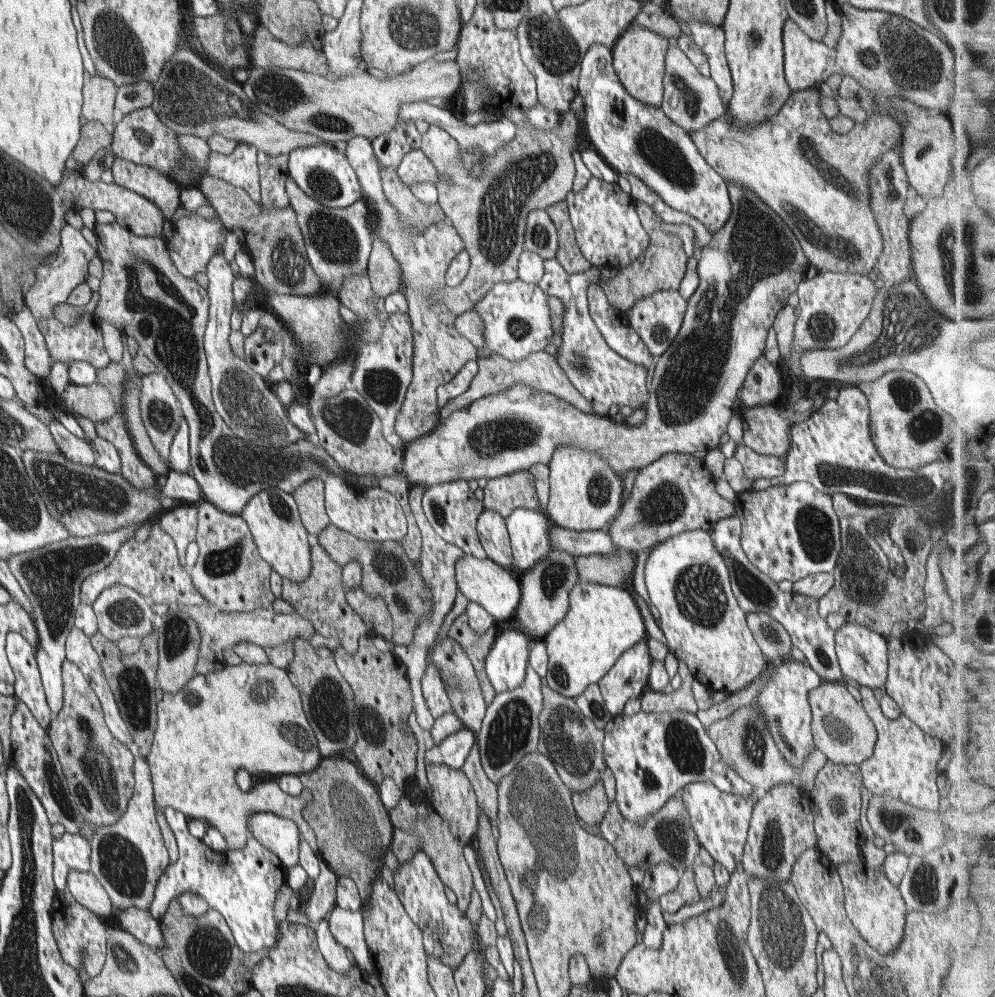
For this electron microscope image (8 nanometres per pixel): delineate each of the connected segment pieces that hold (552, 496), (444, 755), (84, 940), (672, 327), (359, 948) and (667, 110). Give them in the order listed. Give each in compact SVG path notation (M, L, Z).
M560 446L549 462L549 501L546 512L554 525L568 530L606 530L623 505L624 481L598 453Z
M462 727L453 735L447 736L425 754L425 763L447 764L452 768L462 768L474 745L477 735L472 729Z
M67 885L55 894L51 917L54 919L52 930L55 933L56 942L59 943L60 954L63 955L64 962L75 967L78 972L84 969L91 978L100 974L104 966L106 940L108 940L108 926L105 921L75 899L67 890Z
M679 289L657 290L640 300L637 300L632 308L627 310L631 327L642 337L649 351L658 358L668 350L672 341L676 339L682 326L684 315L688 306L688 299L685 299Z
M336 904L327 919L333 938L340 946L352 952L357 966L368 972L376 970L365 942L362 912L342 908Z
M676 44L665 52L664 88L661 110L668 119L672 120L684 131L698 131L708 123L726 114L724 102L720 99L720 90L711 77L704 77Z

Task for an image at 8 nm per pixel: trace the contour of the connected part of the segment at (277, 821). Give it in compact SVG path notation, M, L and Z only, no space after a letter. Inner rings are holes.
M254 812L246 821L249 834L270 850L286 866L299 864L299 848L303 837L296 823L273 812Z

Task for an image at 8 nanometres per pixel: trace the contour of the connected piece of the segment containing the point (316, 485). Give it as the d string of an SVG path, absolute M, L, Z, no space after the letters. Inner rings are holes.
M313 478L298 486L291 493L297 504L304 528L311 539L316 538L321 530L331 524L325 509L325 483L322 479Z

